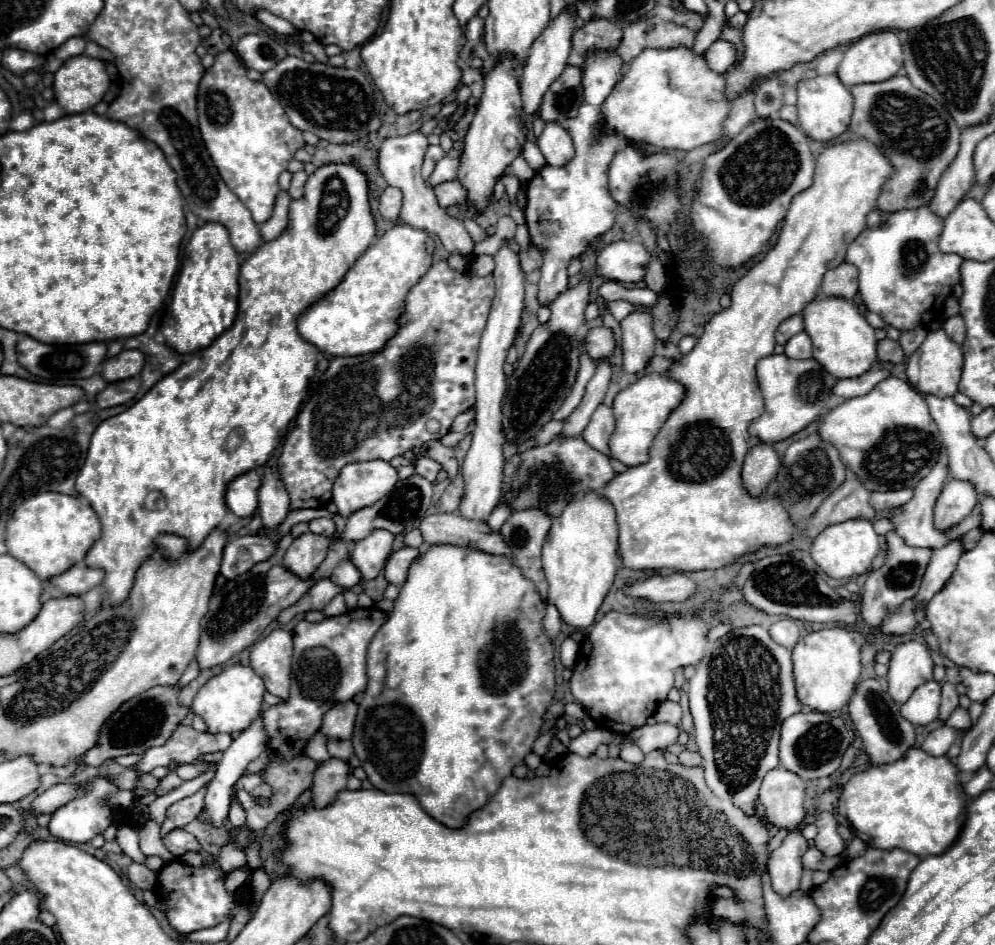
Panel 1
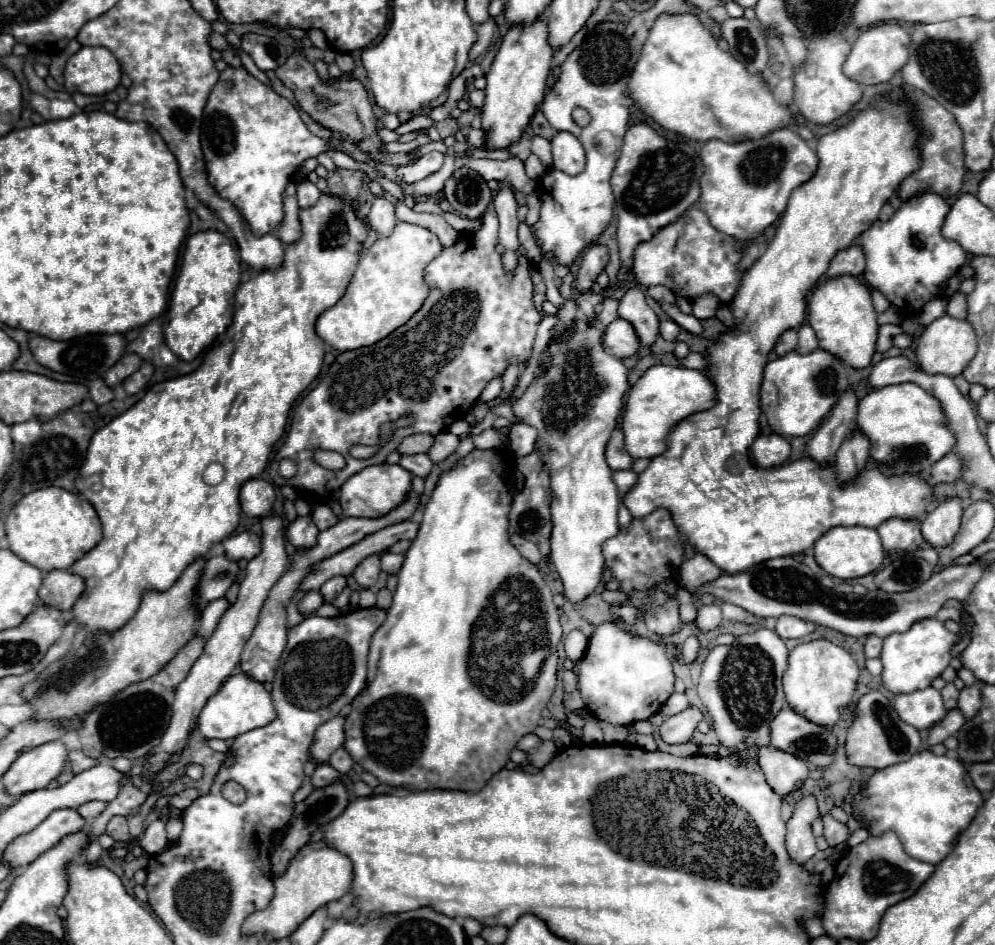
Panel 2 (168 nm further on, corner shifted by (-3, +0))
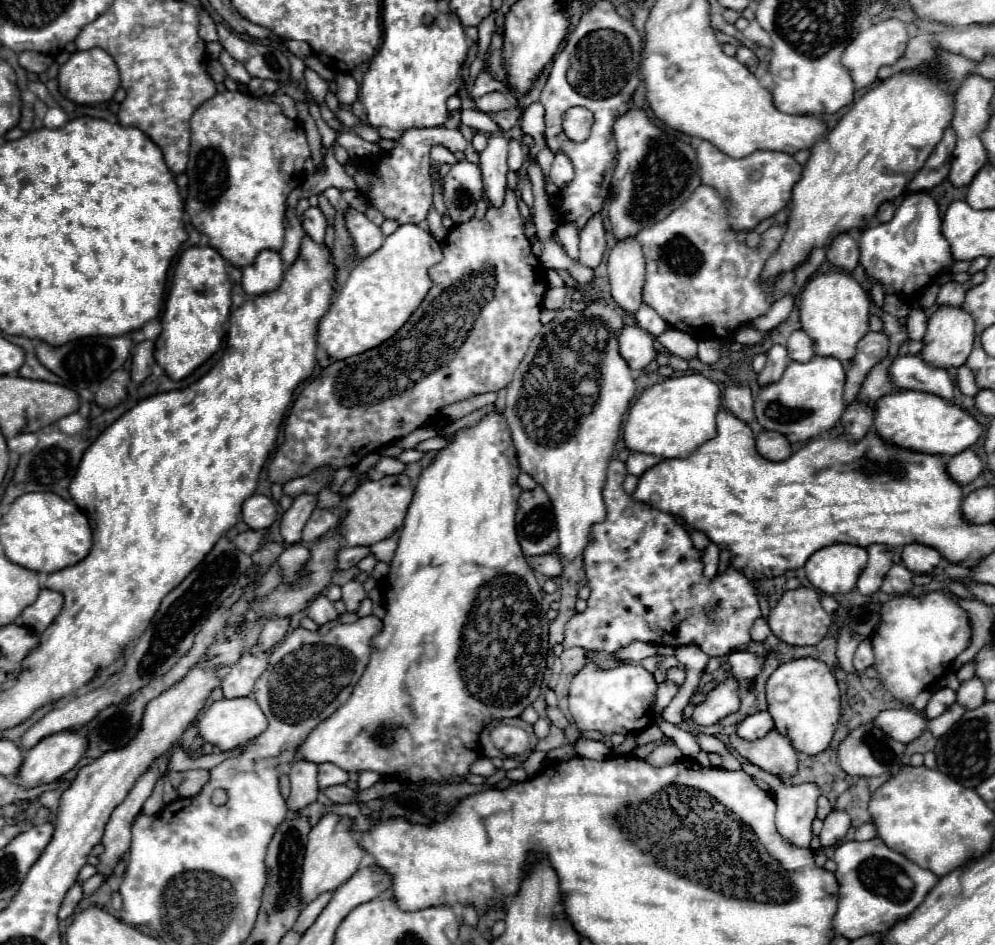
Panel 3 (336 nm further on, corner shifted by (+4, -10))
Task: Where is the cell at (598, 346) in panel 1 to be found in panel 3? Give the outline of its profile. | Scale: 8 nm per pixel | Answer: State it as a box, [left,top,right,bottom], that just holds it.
[619,326,655,370]

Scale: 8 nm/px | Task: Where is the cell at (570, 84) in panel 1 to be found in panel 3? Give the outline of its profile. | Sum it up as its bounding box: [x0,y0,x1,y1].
[537,148,553,176]

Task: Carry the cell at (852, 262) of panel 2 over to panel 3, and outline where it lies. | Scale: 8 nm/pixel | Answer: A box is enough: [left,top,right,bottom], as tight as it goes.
[827,234,859,272]

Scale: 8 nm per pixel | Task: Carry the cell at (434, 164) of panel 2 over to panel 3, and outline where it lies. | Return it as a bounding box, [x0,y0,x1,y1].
[355,126,467,224]

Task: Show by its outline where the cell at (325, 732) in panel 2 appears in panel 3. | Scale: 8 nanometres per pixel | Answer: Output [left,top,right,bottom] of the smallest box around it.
[287,758,319,812]

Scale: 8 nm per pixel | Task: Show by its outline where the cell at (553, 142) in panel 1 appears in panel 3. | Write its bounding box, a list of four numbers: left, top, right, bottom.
[549,152,573,188]

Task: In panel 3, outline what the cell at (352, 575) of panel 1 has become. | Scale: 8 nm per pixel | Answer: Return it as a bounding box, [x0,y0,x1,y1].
[307,594,337,624]

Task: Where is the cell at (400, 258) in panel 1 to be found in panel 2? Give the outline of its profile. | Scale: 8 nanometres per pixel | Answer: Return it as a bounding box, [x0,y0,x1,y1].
[316,222,442,352]

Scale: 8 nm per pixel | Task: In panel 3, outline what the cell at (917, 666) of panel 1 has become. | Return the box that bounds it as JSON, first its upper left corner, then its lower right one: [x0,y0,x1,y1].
[871,592,971,704]

